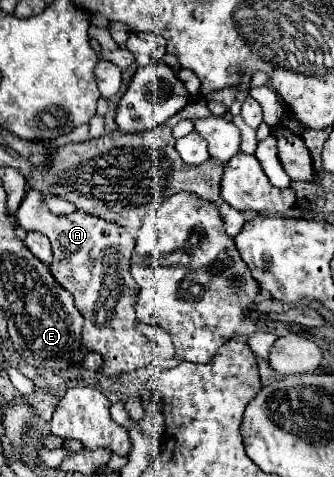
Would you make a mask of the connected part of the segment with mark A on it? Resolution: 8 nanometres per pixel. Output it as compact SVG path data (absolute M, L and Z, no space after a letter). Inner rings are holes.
M32 188L22 200L16 220L24 230L36 230L50 238L54 252L50 272L74 296L76 308L84 316L82 346L86 350L98 350L104 356L102 372L116 376L154 364L158 360L156 342L134 328L134 304L138 296L138 284L130 276L134 238L122 226L84 212L56 216L48 210L42 192Z

